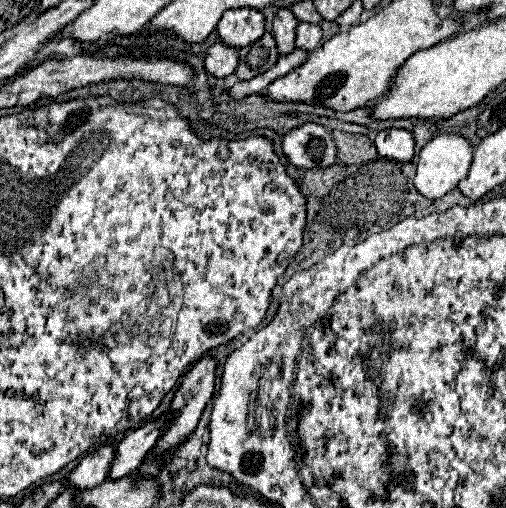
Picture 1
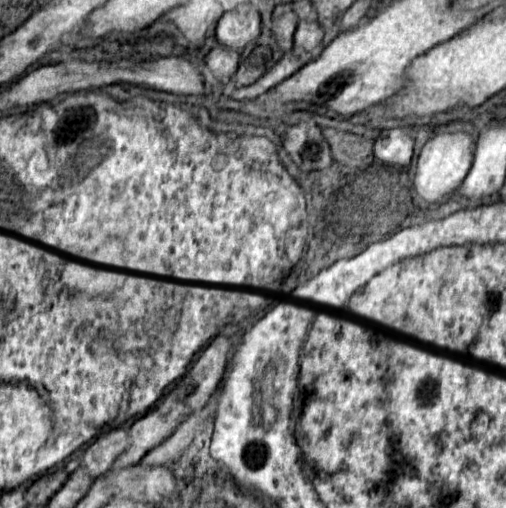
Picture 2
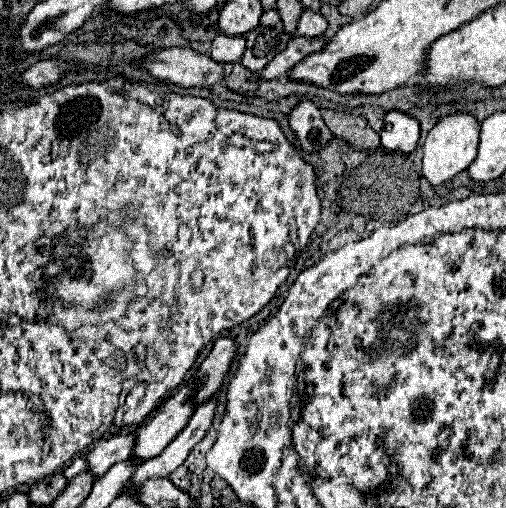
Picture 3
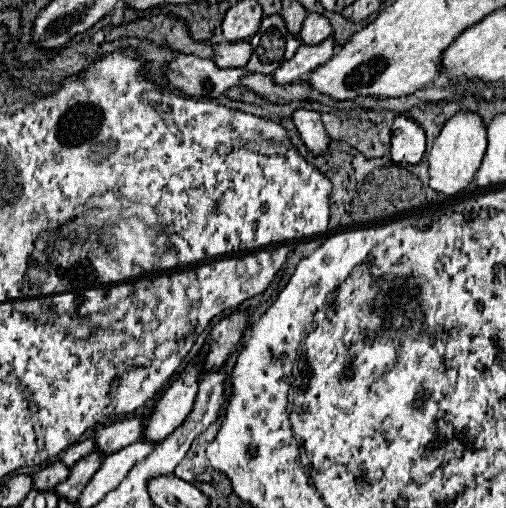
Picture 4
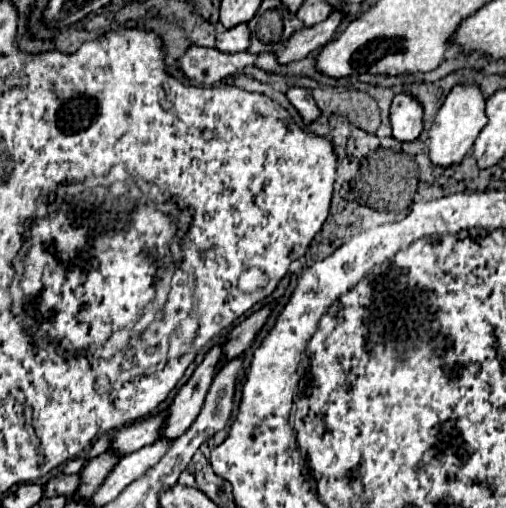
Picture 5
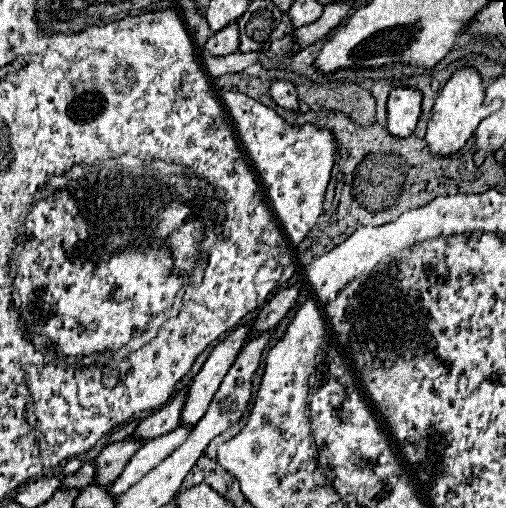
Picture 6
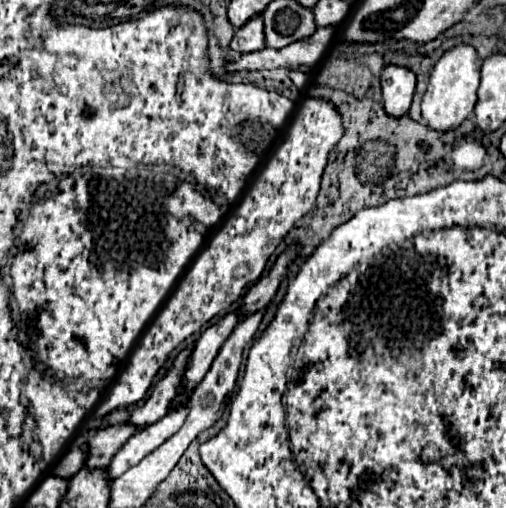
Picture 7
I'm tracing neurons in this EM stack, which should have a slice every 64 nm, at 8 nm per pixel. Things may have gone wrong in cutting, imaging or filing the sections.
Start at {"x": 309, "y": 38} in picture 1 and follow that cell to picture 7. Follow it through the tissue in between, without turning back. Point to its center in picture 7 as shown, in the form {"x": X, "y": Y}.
{"x": 331, "y": 9}

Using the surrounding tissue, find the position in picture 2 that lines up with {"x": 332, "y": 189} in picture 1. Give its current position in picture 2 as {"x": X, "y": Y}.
{"x": 328, "y": 199}

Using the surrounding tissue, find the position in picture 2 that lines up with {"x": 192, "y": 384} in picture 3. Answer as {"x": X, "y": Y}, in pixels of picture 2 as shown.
{"x": 196, "y": 374}

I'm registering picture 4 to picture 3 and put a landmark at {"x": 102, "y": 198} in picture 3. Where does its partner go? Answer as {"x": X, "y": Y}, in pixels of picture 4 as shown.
{"x": 104, "y": 207}

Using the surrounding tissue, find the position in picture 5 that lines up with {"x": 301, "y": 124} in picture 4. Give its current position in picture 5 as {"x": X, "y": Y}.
{"x": 297, "y": 109}

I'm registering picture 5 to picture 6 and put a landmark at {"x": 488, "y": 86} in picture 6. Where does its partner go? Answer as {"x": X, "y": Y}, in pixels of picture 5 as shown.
{"x": 491, "y": 85}

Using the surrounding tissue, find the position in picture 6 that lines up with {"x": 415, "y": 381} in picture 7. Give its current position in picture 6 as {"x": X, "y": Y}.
{"x": 402, "y": 394}

